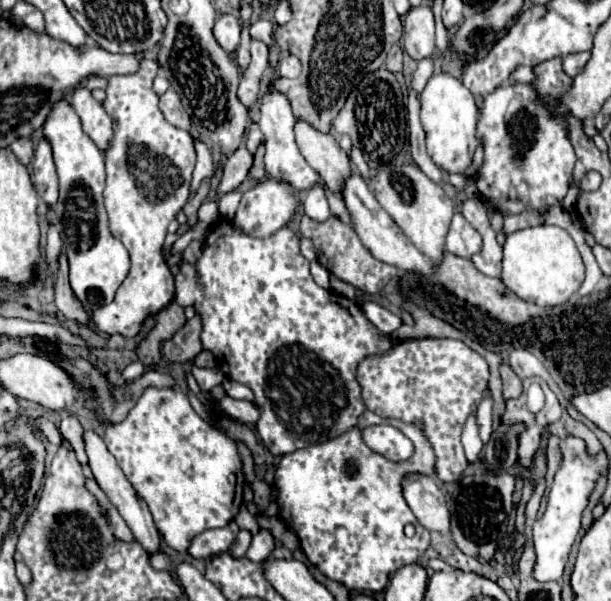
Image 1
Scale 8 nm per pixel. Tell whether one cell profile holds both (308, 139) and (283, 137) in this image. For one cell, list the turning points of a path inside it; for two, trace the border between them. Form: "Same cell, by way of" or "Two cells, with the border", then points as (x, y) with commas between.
Two cells, with the border (296, 119), (294, 135), (299, 152), (309, 163), (309, 166), (319, 173), (324, 183), (327, 184), (334, 194), (340, 197)

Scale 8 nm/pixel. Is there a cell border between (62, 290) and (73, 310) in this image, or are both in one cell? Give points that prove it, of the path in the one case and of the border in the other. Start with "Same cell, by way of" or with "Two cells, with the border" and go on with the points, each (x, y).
Same cell, by way of (67, 299)

